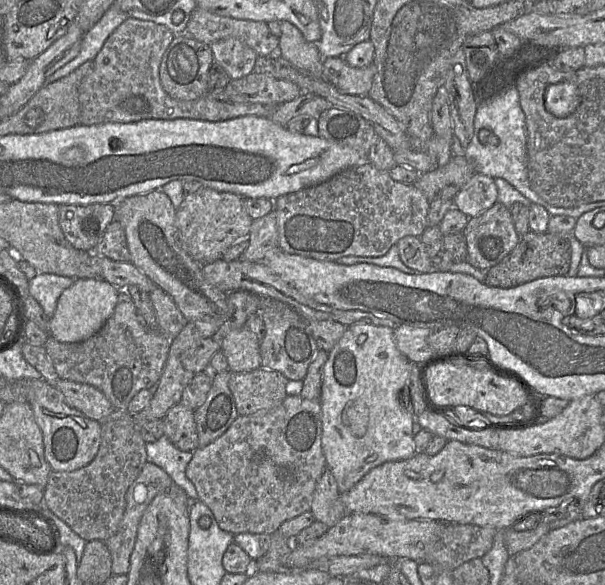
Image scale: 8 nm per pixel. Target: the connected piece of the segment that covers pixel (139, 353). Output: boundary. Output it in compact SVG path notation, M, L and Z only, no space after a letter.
M119 291L113 314L97 333L76 343L62 343L49 336L44 348L60 379L94 386L106 396L115 410L127 411L130 401L139 391L157 385L168 358L169 345L170 340L164 334L154 332L145 325L131 297L125 291Z

